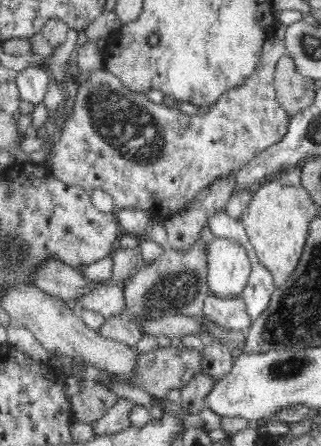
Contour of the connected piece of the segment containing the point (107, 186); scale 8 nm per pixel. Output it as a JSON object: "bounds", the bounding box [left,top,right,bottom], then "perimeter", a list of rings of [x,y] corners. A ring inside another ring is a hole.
{"bounds":[48,37,292,215],"perimeter":[[[270,37],[264,43],[260,66],[241,86],[229,88],[218,102],[204,114],[178,114],[173,108],[164,104],[154,104],[144,93],[132,93],[122,82],[114,80],[112,74],[104,67],[92,74],[94,82],[84,82],[74,98],[72,114],[66,120],[60,138],[55,138],[56,146],[52,147],[48,168],[58,180],[78,184],[87,191],[104,190],[114,199],[114,210],[139,209],[152,210],[158,196],[172,198],[174,209],[171,215],[181,213],[190,207],[196,195],[206,190],[216,181],[227,181],[234,177],[256,155],[280,144],[282,138],[290,132],[292,118],[278,103],[275,90],[276,64],[287,54],[284,39]]]}

